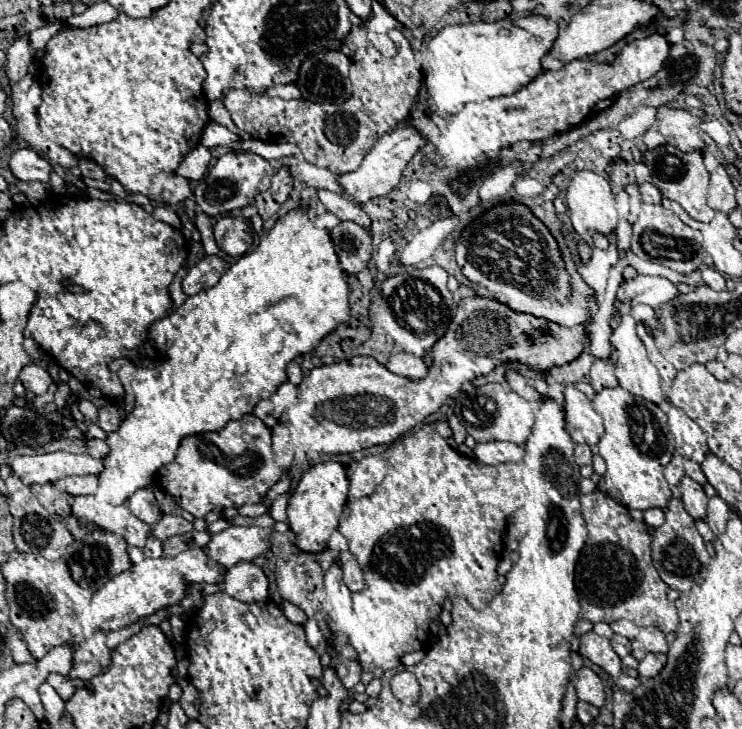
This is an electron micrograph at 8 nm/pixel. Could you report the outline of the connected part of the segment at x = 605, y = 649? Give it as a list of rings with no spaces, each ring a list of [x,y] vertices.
[[[590,631],[588,635],[582,635],[580,637],[580,655],[596,663],[598,667],[602,667],[612,679],[618,679],[622,671],[622,663],[620,663],[620,657],[614,653],[608,639],[596,635],[594,631]]]

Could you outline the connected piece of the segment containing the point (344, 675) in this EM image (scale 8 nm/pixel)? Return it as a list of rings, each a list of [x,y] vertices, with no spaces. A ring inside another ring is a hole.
[[[350,659],[348,661],[342,661],[338,665],[338,675],[340,675],[344,687],[352,689],[360,681],[360,677],[362,677],[362,665],[356,659],[354,661],[350,661]]]

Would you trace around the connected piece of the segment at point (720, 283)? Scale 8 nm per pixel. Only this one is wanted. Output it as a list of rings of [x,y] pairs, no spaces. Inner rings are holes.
[[[702,267],[700,269],[702,279],[708,283],[708,287],[712,287],[714,291],[724,291],[726,289],[726,279],[712,267]]]

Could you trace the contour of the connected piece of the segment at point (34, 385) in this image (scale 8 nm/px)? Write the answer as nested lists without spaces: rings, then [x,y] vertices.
[[[30,363],[28,367],[24,367],[22,371],[20,371],[20,383],[28,389],[28,391],[32,391],[32,393],[36,393],[36,395],[44,395],[46,391],[48,391],[48,387],[52,385],[52,377],[48,375],[48,371],[46,369],[42,369],[40,365],[36,365],[36,363]]]

